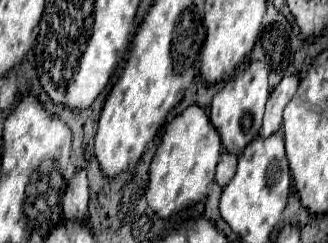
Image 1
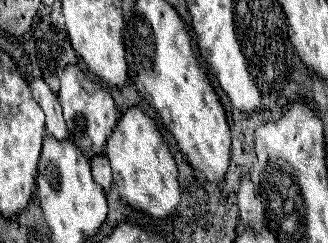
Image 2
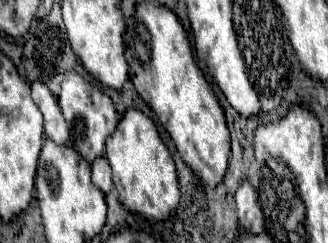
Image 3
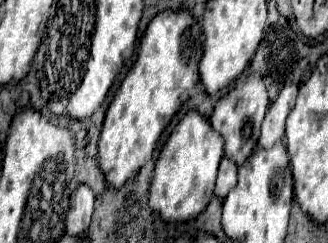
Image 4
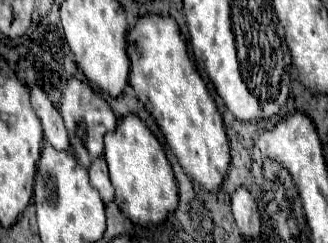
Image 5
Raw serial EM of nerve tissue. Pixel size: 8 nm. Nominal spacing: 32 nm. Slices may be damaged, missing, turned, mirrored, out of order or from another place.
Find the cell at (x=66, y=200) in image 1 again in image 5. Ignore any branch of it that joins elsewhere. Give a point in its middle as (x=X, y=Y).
(x=244, y=206)

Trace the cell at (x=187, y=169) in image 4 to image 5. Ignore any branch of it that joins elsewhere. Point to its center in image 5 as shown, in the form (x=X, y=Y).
(x=145, y=185)

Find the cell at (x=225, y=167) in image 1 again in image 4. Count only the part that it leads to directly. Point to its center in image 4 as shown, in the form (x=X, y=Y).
(x=226, y=172)

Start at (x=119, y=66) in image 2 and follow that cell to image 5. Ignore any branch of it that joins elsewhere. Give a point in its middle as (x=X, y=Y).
(x=94, y=23)

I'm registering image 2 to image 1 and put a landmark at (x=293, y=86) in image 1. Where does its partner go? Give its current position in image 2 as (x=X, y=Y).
(x=34, y=86)

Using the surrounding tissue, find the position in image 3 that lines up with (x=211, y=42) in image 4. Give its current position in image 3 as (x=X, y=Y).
(x=116, y=42)

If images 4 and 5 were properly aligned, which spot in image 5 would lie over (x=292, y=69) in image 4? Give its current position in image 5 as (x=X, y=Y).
(x=35, y=69)

